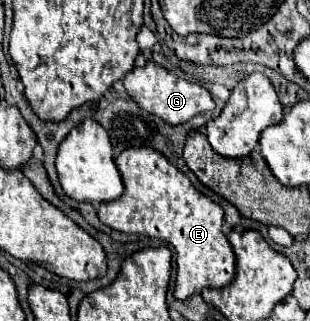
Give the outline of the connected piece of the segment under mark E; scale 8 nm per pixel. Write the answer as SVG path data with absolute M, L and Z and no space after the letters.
M126 148L118 154L116 166L122 174L124 192L120 198L100 204L100 222L118 232L162 238L174 246L178 262L174 298L186 300L202 288L228 286L236 274L236 258L222 232L222 208L198 192L180 170L174 170L174 166L152 148Z

